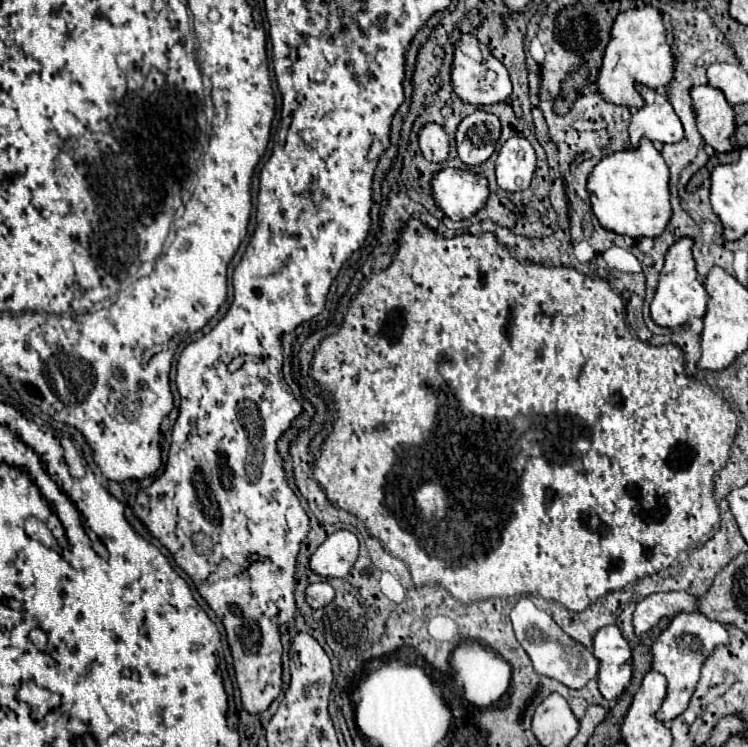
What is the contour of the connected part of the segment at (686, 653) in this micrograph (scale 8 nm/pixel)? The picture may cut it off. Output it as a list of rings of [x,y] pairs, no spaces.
[[[679,612],[671,620],[669,628],[653,644],[653,670],[661,672],[669,680],[667,698],[665,698],[661,710],[657,712],[657,720],[671,722],[681,712],[685,712],[685,708],[689,706],[689,700],[695,692],[695,686],[701,678],[701,666],[713,654],[713,650],[721,644],[729,644],[729,634],[727,634],[725,626],[719,622],[711,622],[701,612]]]

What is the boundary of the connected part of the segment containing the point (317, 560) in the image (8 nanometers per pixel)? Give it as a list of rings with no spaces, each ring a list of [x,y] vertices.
[[[349,530],[333,532],[311,556],[311,570],[327,578],[345,578],[359,556],[359,538]]]

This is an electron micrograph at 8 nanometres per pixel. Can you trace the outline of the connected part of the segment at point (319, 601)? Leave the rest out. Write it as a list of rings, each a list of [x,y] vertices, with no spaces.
[[[315,582],[307,588],[307,602],[313,610],[327,606],[333,598],[335,598],[335,588],[329,582]]]

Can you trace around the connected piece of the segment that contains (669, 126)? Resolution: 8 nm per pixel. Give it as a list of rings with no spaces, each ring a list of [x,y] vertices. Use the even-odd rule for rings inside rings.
[[[637,86],[639,94],[645,100],[645,108],[633,112],[629,122],[629,139],[633,148],[639,146],[641,138],[649,138],[651,142],[675,144],[683,140],[683,124],[679,116],[673,112],[665,94],[651,90],[647,86]]]

